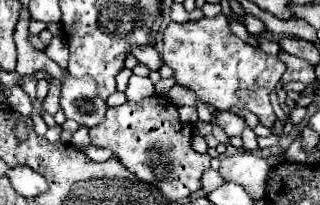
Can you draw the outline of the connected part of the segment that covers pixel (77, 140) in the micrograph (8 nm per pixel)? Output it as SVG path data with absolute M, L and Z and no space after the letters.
M81 126L75 134L73 134L73 146L79 150L85 150L89 146L89 128Z

